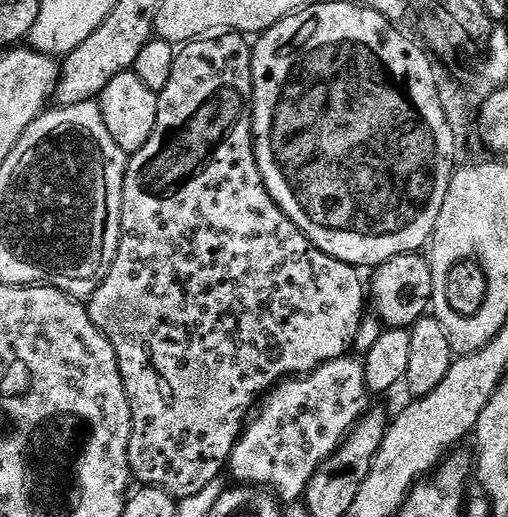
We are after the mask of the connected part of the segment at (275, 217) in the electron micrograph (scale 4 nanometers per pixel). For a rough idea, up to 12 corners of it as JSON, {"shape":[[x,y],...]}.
{"shape":[[253,47],[176,51],[87,299],[132,477],[222,477],[353,350],[362,271],[277,207]]}

